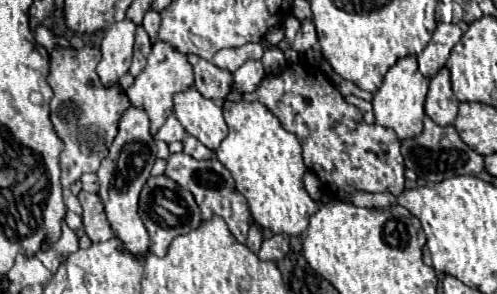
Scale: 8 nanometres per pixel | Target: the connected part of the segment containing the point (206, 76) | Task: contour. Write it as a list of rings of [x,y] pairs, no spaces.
[[[189,54],[189,62],[193,64],[195,70],[195,88],[209,100],[223,100],[227,98],[233,76],[229,70],[217,68],[213,62],[203,60],[195,54]]]

